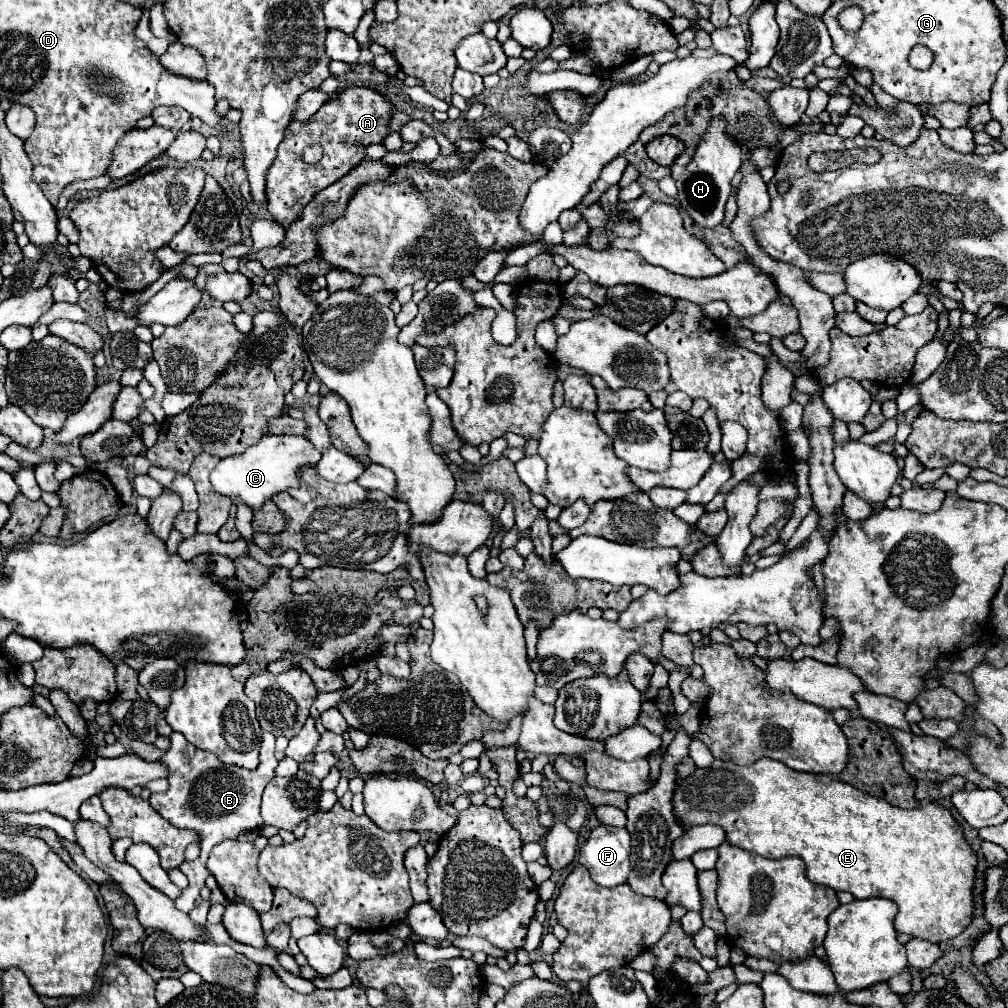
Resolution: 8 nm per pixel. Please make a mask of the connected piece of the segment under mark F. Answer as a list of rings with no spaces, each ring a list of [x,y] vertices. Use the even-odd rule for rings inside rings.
[[[596,826],[584,848],[580,864],[590,870],[590,876],[600,886],[624,884],[630,872],[630,834],[626,828]]]

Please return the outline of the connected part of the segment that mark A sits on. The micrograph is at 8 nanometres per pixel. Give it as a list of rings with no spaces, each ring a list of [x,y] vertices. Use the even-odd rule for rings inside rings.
[[[348,86],[338,96],[330,98],[310,120],[290,122],[288,136],[280,142],[280,152],[266,174],[266,200],[270,216],[284,228],[302,218],[304,204],[312,200],[316,192],[340,180],[356,164],[366,158],[366,146],[382,144],[392,132],[388,122],[394,114],[394,106],[378,90],[366,86]],[[310,144],[320,144],[324,156],[318,164],[304,164],[302,152]]]

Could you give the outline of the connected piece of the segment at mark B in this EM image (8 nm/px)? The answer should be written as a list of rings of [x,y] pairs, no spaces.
[[[172,732],[170,740],[172,740],[172,746],[166,750],[164,758],[160,760],[170,770],[170,776],[168,776],[170,790],[164,794],[152,794],[150,804],[170,824],[180,826],[180,828],[192,828],[202,834],[202,850],[200,850],[202,856],[194,862],[180,864],[180,870],[188,876],[190,884],[186,890],[182,890],[182,894],[178,896],[178,900],[174,900],[174,904],[180,912],[188,914],[194,908],[194,900],[198,898],[200,888],[210,876],[210,870],[206,868],[210,850],[222,840],[238,838],[238,834],[244,830],[256,830],[264,826],[264,820],[260,816],[260,798],[266,784],[274,778],[274,770],[278,762],[274,758],[274,736],[270,732],[262,735],[260,766],[256,770],[242,770],[236,766],[228,766],[220,762],[212,752],[192,746],[178,732]]]

